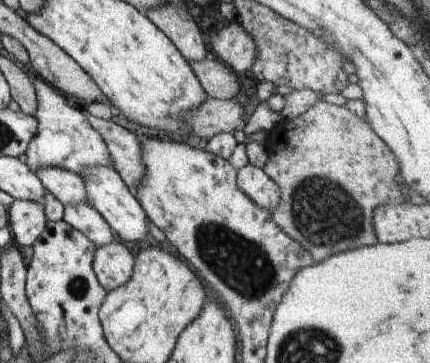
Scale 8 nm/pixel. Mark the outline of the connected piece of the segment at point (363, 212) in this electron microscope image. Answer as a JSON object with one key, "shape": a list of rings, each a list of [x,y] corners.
{"shape":[[[315,103],[295,119],[282,118],[264,142],[268,159],[263,165],[267,175],[279,185],[281,201],[272,219],[287,235],[300,243],[315,262],[333,254],[377,243],[374,211],[378,204],[399,204],[405,197],[395,182],[399,163],[387,144],[373,131],[366,119],[359,119],[345,106]]]}

